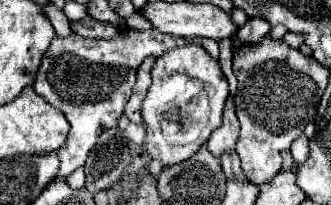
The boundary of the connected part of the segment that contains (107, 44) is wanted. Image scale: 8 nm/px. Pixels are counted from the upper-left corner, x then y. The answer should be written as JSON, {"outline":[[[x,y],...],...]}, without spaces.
{"outline":[[[128,31],[116,35],[114,39],[86,39],[80,35],[70,35],[66,39],[54,37],[50,43],[50,51],[46,51],[42,65],[36,73],[34,91],[44,97],[52,107],[56,107],[70,123],[68,141],[58,149],[60,155],[60,169],[58,177],[68,177],[74,169],[78,169],[90,149],[96,145],[102,131],[112,129],[118,125],[118,119],[124,113],[126,101],[132,95],[132,87],[136,81],[136,71],[144,57],[160,57],[162,53],[180,47],[184,43],[198,43],[202,45],[214,59],[218,59],[220,49],[218,43],[212,39],[182,39],[172,35],[162,35],[160,31]]]}

